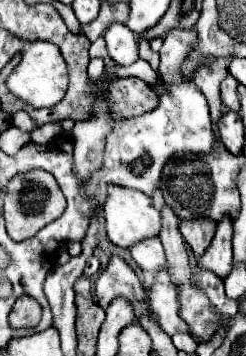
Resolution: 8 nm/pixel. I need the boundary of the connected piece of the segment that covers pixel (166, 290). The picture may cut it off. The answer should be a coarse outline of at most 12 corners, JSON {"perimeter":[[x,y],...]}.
{"perimeter":[[168,270],[148,292],[152,318],[172,336],[188,332]]}

